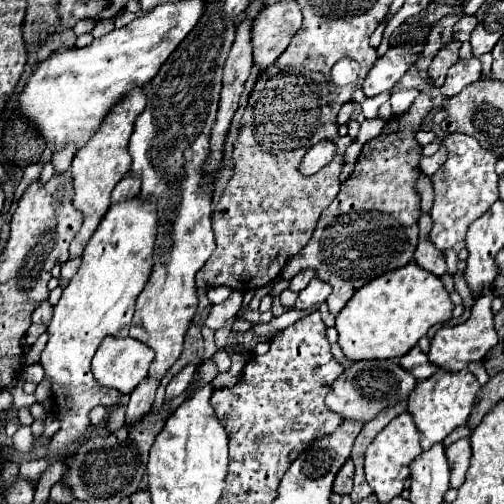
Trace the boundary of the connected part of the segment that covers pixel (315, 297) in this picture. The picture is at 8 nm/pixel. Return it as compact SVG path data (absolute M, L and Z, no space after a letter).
M311 279L311 283L299 293L297 301L295 301L295 309L309 309L313 305L319 305L323 303L331 293L331 285L325 283L325 281L319 281L319 279Z

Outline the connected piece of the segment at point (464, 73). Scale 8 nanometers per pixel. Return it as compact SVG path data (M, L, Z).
M477 57L459 59L453 67L449 67L445 83L441 87L441 93L445 97L457 95L463 87L467 87L469 83L477 81L477 77L481 77L481 61Z

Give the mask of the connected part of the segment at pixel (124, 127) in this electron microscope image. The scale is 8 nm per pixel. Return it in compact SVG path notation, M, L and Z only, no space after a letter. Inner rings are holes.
M133 93L133 97L125 97L109 117L105 117L105 125L95 133L93 141L85 145L85 149L79 149L71 163L71 175L73 175L73 207L83 213L83 227L73 237L69 245L69 259L75 259L83 253L87 241L95 233L99 221L107 213L111 205L111 191L113 187L125 177L125 169L129 169L129 153L125 153L125 145L129 143L129 137L133 133L135 119L139 117L141 109L145 109L145 93Z

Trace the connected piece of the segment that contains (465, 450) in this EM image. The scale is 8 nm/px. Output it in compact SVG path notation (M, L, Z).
M459 439L455 441L451 447L447 447L447 459L449 459L449 467L451 467L451 481L449 487L461 487L465 473L471 465L471 445L469 439Z

